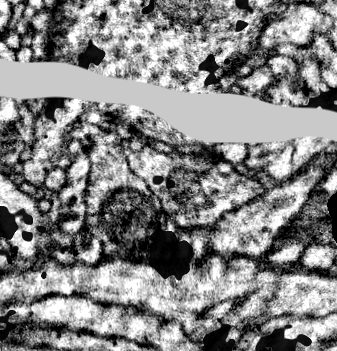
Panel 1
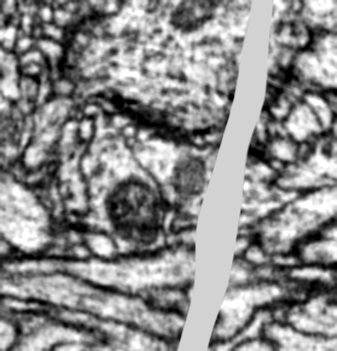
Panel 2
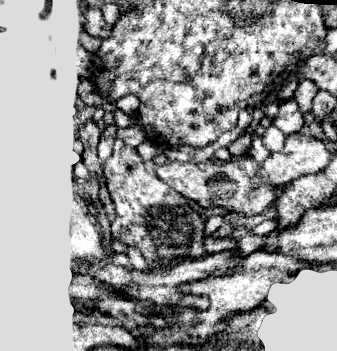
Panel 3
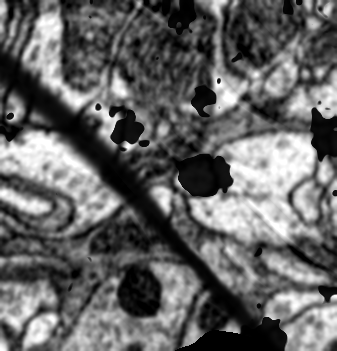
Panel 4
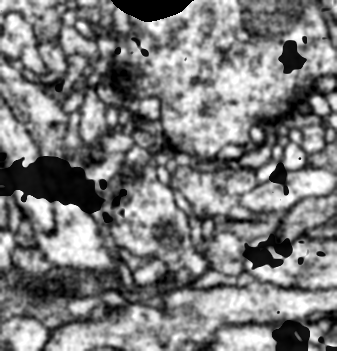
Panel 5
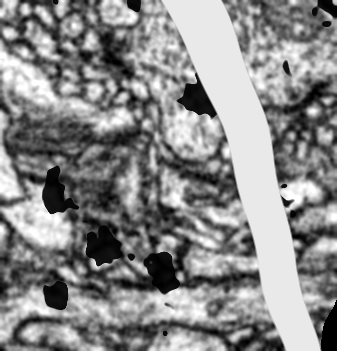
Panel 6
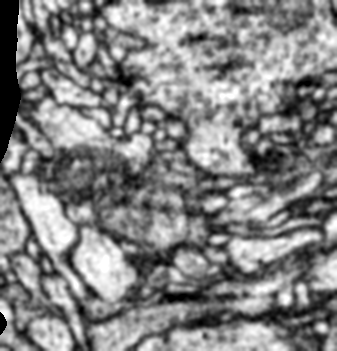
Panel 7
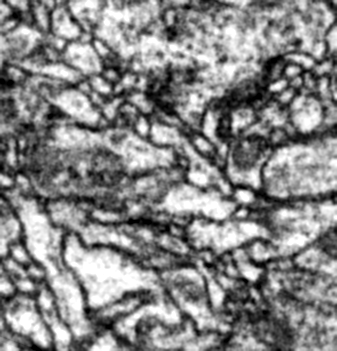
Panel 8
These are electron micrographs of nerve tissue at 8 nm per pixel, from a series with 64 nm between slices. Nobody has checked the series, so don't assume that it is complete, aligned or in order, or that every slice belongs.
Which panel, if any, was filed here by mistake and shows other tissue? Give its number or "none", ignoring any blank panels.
4

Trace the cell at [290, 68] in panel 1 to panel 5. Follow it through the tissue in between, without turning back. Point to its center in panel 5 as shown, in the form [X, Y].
[319, 107]

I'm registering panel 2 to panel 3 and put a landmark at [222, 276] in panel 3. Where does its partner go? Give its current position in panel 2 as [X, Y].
[189, 275]

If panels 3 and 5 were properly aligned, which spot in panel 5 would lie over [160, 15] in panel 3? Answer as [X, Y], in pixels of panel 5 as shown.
[173, 22]

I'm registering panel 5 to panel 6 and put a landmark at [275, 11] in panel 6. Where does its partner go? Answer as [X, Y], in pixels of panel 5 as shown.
[256, 13]

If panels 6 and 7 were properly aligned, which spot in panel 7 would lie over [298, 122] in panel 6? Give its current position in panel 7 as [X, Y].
[292, 128]

